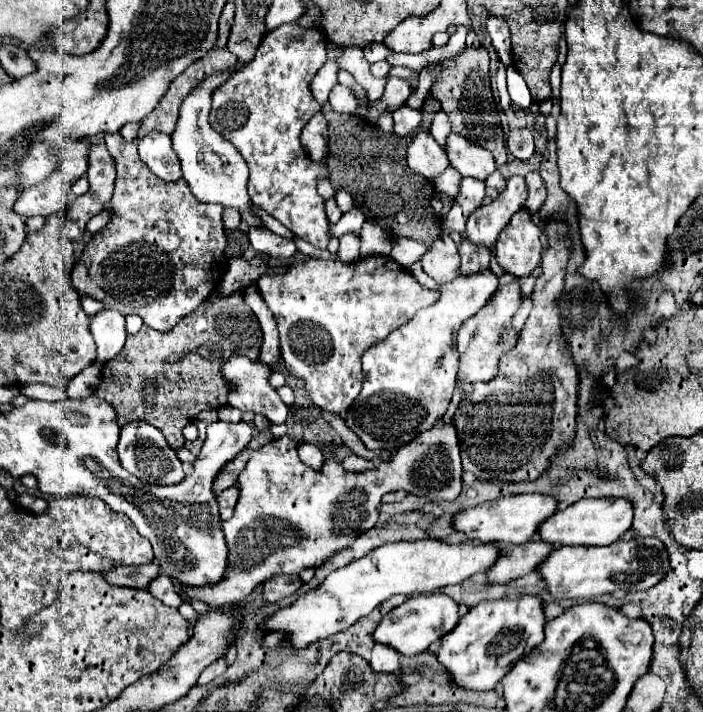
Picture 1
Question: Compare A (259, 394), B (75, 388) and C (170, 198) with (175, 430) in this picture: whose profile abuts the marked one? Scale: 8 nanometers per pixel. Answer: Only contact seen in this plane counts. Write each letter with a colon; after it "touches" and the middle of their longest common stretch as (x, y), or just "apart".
A: touches (223, 376)
B: touches (99, 382)
C: touches (181, 318)

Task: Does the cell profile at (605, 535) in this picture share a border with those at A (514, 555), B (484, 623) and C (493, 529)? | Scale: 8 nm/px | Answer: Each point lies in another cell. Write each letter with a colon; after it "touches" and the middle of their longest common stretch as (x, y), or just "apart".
A: touches (546, 541)
B: apart
C: touches (545, 520)

